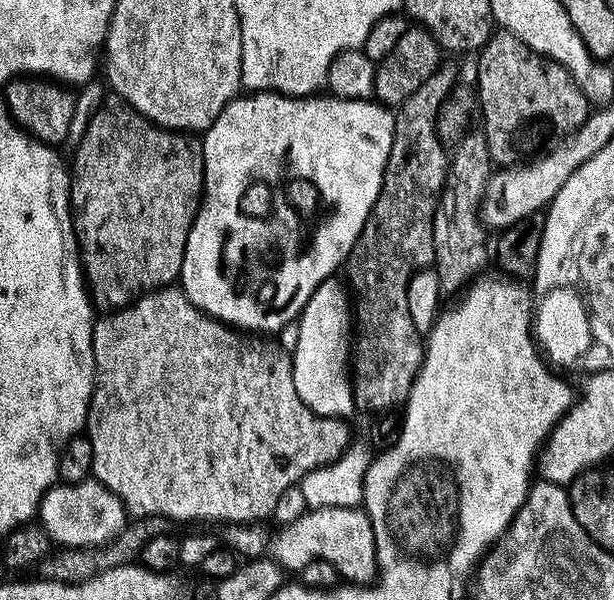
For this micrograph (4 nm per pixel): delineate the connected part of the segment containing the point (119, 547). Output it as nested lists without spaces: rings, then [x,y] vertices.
[[[145,515],[135,517],[128,522],[117,537],[105,541],[101,545],[89,545],[88,547],[59,547],[47,554],[37,564],[37,575],[40,579],[52,579],[61,583],[84,583],[97,573],[106,573],[109,569],[132,566],[140,558],[142,550],[149,541],[155,537],[161,537],[172,530],[172,520],[160,515]]]

